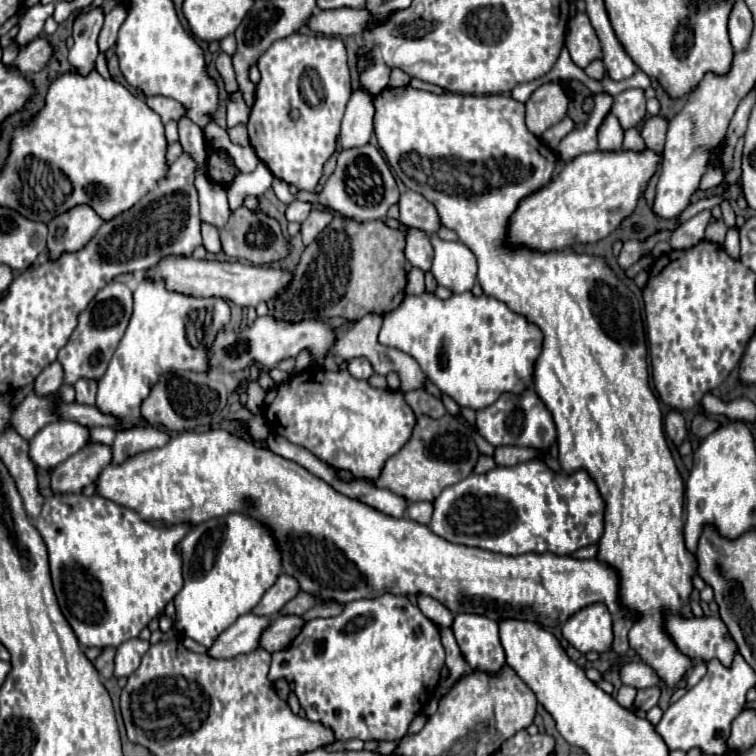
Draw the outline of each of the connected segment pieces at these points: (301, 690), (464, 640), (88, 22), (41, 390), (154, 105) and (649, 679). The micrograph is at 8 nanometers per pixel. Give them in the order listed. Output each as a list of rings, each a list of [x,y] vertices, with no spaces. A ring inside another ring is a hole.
[[[382,594],[378,598],[372,600],[354,600],[350,604],[346,604],[344,612],[336,618],[316,618],[306,622],[306,626],[302,628],[302,632],[294,638],[294,642],[290,644],[288,650],[280,650],[272,654],[272,666],[270,666],[270,680],[278,680],[278,678],[286,678],[288,682],[294,680],[294,690],[296,696],[300,700],[300,706],[306,710],[306,716],[314,722],[322,722],[324,726],[330,726],[336,734],[336,740],[350,740],[350,738],[360,738],[360,740],[400,740],[412,718],[428,704],[428,700],[432,698],[438,682],[440,682],[440,670],[444,668],[444,648],[440,642],[440,634],[438,628],[434,626],[432,620],[428,620],[418,606],[414,606],[406,596],[394,596],[394,594]]]
[[[458,614],[452,624],[456,642],[474,670],[496,672],[504,664],[504,650],[498,638],[498,624],[486,616]]]
[[[92,8],[88,12],[80,12],[74,18],[72,38],[74,46],[70,48],[70,64],[80,72],[88,74],[94,68],[98,56],[98,32],[104,24],[104,10]]]
[[[54,362],[54,364],[50,364],[50,366],[36,378],[34,390],[36,390],[36,394],[46,396],[46,394],[54,394],[54,392],[58,392],[58,388],[60,388],[62,384],[64,384],[62,364]]]
[[[152,96],[152,98],[146,98],[146,104],[148,104],[154,112],[160,114],[160,118],[162,118],[164,124],[168,124],[170,120],[180,120],[182,114],[184,114],[182,106],[180,106],[176,100],[166,98],[166,96]]]
[[[630,662],[620,670],[622,684],[634,686],[634,688],[650,688],[660,684],[660,676],[644,662]]]

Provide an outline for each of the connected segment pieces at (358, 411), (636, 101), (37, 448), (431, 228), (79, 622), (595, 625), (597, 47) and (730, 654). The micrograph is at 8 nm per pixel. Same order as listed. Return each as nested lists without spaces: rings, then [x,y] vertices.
[[[316,370],[314,380],[298,374],[288,382],[270,388],[264,396],[262,410],[274,434],[280,434],[288,438],[292,444],[310,450],[322,462],[338,470],[348,470],[354,478],[368,480],[368,482],[380,478],[386,460],[394,456],[408,442],[416,422],[416,416],[412,408],[406,404],[402,392],[392,392],[392,390],[386,392],[380,388],[372,388],[366,380],[352,378],[348,370],[338,370],[338,372]]]
[[[630,88],[620,92],[620,96],[614,96],[614,104],[612,104],[612,114],[618,116],[622,128],[632,128],[632,126],[640,126],[640,122],[644,120],[646,114],[646,98],[644,98],[644,90],[640,88]]]
[[[54,420],[30,440],[30,458],[40,468],[54,468],[90,444],[90,430],[74,420]]]
[[[406,190],[400,196],[400,222],[406,226],[420,228],[428,234],[434,234],[440,228],[440,218],[436,208],[418,192]]]
[[[56,494],[56,496],[52,496],[52,498],[48,498],[44,502],[44,508],[40,512],[40,518],[36,520],[36,528],[38,528],[40,536],[44,538],[44,542],[48,546],[52,584],[54,584],[54,592],[56,592],[58,604],[62,608],[62,614],[68,620],[68,624],[72,626],[78,642],[82,642],[84,646],[96,646],[96,648],[120,646],[126,640],[136,638],[142,632],[142,628],[146,628],[152,618],[158,618],[164,612],[166,604],[172,602],[174,596],[182,590],[182,584],[184,584],[184,580],[182,580],[182,554],[178,552],[178,544],[182,542],[182,538],[190,530],[190,524],[188,522],[174,524],[170,528],[166,528],[166,526],[152,526],[152,524],[146,524],[134,510],[124,508],[124,506],[118,506],[118,504],[114,504],[114,502],[106,500],[106,498],[100,498],[100,496],[90,496],[88,498],[88,496],[82,496],[82,494]]]
[[[590,604],[590,608],[578,610],[566,624],[562,626],[562,636],[578,648],[582,654],[594,650],[594,652],[606,652],[612,646],[612,616],[604,604]]]
[[[578,12],[574,16],[574,28],[572,28],[572,18],[568,20],[566,48],[568,48],[574,64],[580,68],[586,68],[594,60],[602,60],[602,44],[598,40],[598,34],[594,32],[586,12]]]
[[[668,612],[668,614],[664,614],[664,630],[668,632],[668,636],[676,644],[676,648],[694,662],[710,662],[712,658],[716,658],[716,660],[722,660],[722,664],[726,664],[726,668],[730,668],[730,664],[734,662],[734,652],[738,652],[738,644],[734,644],[734,638],[730,636],[726,624],[714,616],[684,618],[682,614]]]

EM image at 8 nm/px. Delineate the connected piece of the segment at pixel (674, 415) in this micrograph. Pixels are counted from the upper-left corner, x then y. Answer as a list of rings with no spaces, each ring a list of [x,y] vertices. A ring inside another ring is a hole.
[[[672,410],[672,412],[666,416],[664,428],[666,428],[668,438],[670,438],[674,444],[680,444],[680,442],[686,438],[686,422],[684,422],[682,414],[676,412],[676,410]]]

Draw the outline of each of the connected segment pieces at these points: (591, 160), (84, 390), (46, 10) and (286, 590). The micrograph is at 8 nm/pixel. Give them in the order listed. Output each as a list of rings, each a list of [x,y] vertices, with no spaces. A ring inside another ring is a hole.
[[[644,148],[642,152],[588,152],[570,160],[548,186],[524,198],[510,220],[508,242],[532,250],[564,250],[572,244],[598,242],[610,236],[626,218],[630,218],[644,196],[650,176],[656,174],[662,154]]]
[[[78,380],[76,388],[76,402],[78,404],[94,404],[96,402],[96,380]]]
[[[36,4],[34,8],[28,8],[22,22],[20,22],[20,32],[16,36],[16,44],[18,46],[28,46],[32,40],[36,40],[40,34],[42,34],[42,28],[44,28],[44,22],[46,18],[54,12],[54,4],[48,4],[48,6],[42,6],[42,4]]]
[[[278,576],[276,584],[262,596],[262,600],[258,602],[258,606],[252,610],[258,616],[278,616],[280,610],[300,592],[298,588],[298,580],[294,580],[292,576]]]

